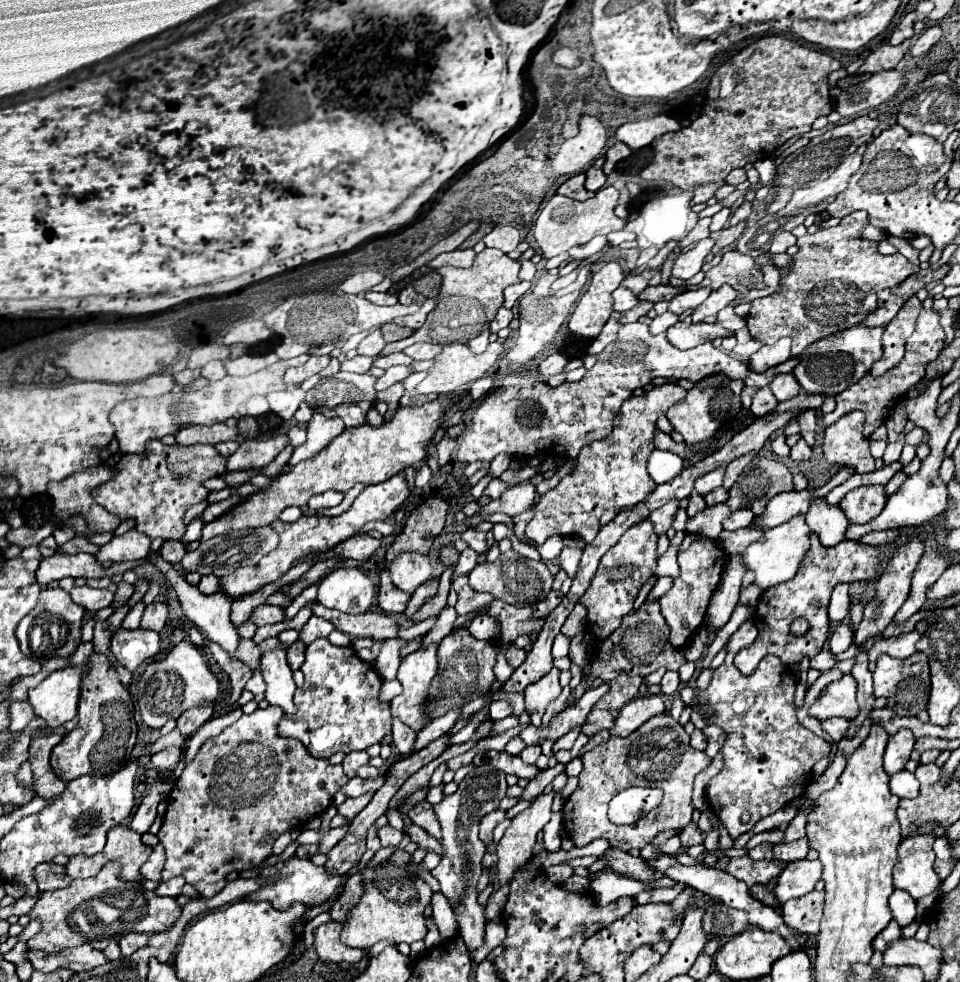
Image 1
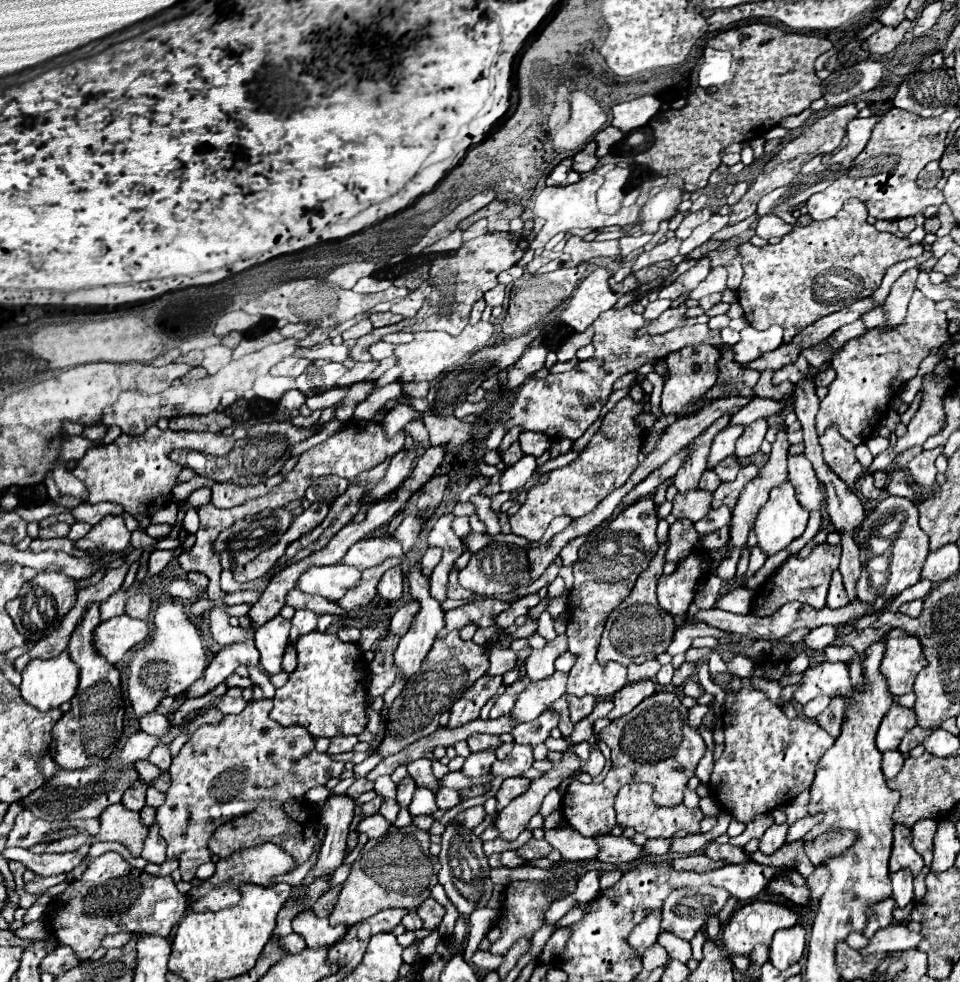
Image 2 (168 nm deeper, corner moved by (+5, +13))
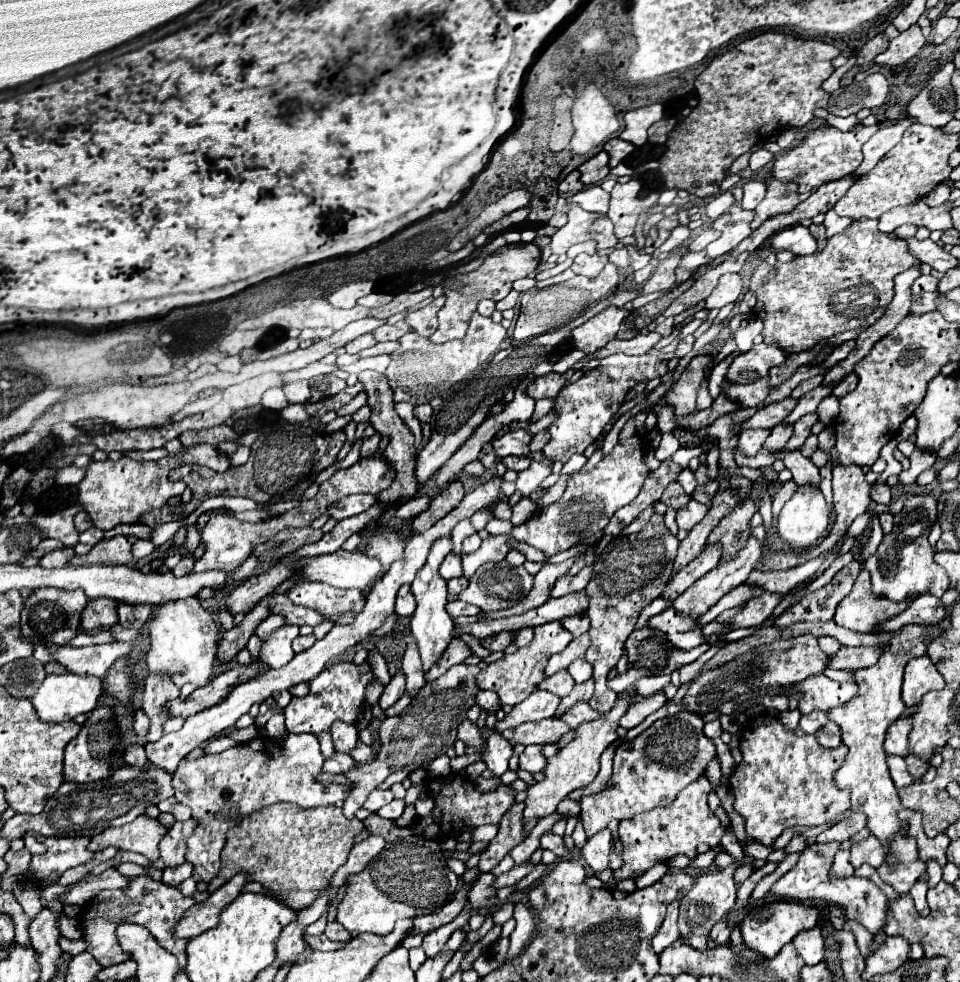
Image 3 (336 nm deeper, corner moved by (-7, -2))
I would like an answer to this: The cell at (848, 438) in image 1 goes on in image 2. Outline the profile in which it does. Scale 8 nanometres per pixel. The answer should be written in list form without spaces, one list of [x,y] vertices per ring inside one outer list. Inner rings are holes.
[[[829,428],[821,438],[819,444],[823,448],[823,458],[827,466],[847,484],[849,490],[853,490],[855,482],[863,476],[863,466],[855,458],[855,446],[845,440],[837,428]]]

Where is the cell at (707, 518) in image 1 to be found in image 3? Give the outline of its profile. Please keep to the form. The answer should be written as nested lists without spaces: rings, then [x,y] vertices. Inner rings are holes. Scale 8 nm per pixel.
[[[689,501],[683,509],[677,511],[677,525],[679,525],[679,529],[691,531],[707,515],[707,511],[709,511],[709,507],[701,505],[697,501]]]

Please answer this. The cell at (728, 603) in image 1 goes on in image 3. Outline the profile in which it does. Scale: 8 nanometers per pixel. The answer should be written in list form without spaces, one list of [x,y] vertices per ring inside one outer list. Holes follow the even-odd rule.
[[[817,413],[801,417],[801,419],[793,425],[793,435],[791,435],[789,443],[785,445],[785,449],[787,449],[787,451],[795,451],[795,449],[799,449],[799,447],[805,443],[805,439],[809,437],[813,423],[817,423]]]

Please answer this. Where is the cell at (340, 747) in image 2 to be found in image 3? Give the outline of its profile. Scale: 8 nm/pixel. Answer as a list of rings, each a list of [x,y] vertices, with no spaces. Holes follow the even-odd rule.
[[[341,721],[333,723],[331,737],[333,737],[337,753],[351,755],[351,751],[357,747],[357,727],[355,725],[347,725],[347,723],[341,723]]]

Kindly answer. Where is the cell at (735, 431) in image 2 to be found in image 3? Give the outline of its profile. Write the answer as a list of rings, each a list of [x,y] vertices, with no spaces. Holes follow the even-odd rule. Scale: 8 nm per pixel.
[[[747,429],[739,435],[737,449],[745,451],[747,455],[755,455],[763,447],[763,441],[767,439],[767,435],[769,435],[769,429]]]

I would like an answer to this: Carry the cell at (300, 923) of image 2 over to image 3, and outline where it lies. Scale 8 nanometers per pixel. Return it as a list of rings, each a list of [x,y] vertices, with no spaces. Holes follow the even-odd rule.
[[[323,933],[321,935],[305,935],[305,941],[309,943],[311,949],[317,949],[317,951],[333,951],[333,949],[341,949],[343,947],[343,943],[329,941]]]

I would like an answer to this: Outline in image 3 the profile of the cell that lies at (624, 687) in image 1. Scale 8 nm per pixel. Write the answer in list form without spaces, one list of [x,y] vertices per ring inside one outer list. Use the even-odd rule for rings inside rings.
[[[653,515],[639,533],[611,539],[593,565],[593,579],[585,589],[585,593],[589,595],[589,607],[585,615],[591,619],[591,647],[587,649],[585,659],[593,665],[595,679],[595,693],[589,699],[589,705],[599,713],[607,713],[617,701],[617,693],[607,687],[609,671],[615,669],[623,653],[623,643],[635,629],[641,609],[657,599],[665,589],[671,577],[677,547],[679,539],[673,537],[665,527],[663,515]]]

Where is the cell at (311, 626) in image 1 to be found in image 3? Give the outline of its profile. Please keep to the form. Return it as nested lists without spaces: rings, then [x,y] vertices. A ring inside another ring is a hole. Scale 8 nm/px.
[[[311,633],[311,635],[299,635],[295,641],[293,641],[293,651],[295,653],[301,653],[301,651],[305,651],[305,649],[309,649],[313,643],[315,643],[317,639],[315,639],[315,635]]]

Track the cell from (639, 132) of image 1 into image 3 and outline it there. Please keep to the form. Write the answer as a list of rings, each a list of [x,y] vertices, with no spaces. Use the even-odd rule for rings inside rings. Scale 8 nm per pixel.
[[[659,103],[629,111],[629,113],[625,113],[625,129],[619,137],[623,141],[629,141],[629,143],[641,147],[647,143],[647,129],[653,123],[661,121],[663,117],[665,117],[665,107]]]

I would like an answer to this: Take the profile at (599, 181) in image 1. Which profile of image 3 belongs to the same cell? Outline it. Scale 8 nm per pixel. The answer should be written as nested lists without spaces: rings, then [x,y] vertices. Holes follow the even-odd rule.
[[[601,151],[599,155],[591,157],[589,161],[585,161],[579,171],[581,171],[581,181],[585,185],[595,185],[595,183],[601,183],[607,175],[609,175],[609,155],[605,151]]]

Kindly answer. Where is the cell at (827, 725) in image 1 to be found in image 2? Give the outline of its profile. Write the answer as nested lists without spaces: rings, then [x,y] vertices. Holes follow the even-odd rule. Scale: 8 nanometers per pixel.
[[[817,696],[817,698],[813,698],[811,702],[807,702],[807,704],[803,706],[803,714],[805,714],[807,718],[817,718],[817,716],[829,706],[829,702],[831,702],[829,696]]]

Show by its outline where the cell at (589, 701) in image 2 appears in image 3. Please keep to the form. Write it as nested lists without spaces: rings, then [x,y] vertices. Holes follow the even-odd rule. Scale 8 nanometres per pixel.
[[[577,703],[577,705],[571,707],[565,715],[561,715],[561,721],[565,721],[571,729],[577,729],[581,723],[585,723],[585,721],[595,721],[595,719],[599,719],[599,717],[601,717],[601,713],[593,711],[593,709],[589,707],[589,703]]]

